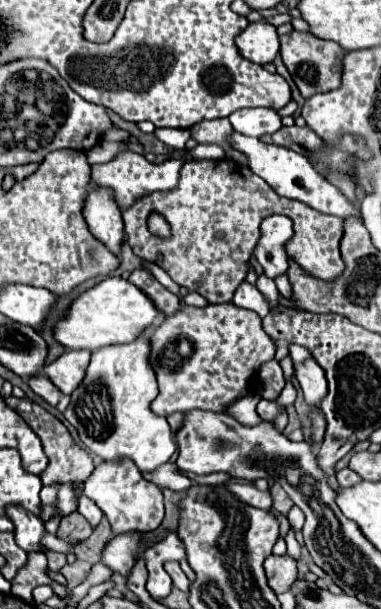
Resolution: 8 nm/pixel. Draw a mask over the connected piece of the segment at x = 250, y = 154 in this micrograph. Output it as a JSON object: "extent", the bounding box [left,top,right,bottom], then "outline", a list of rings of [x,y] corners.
{"extent":[226,132,362,218],"outline":[[[232,132],[226,142],[230,146],[234,146],[234,150],[246,154],[248,158],[248,166],[250,170],[260,176],[262,180],[266,180],[280,196],[286,198],[294,198],[300,200],[308,206],[312,206],[314,210],[320,210],[324,214],[332,214],[332,216],[340,216],[340,218],[350,218],[350,216],[358,216],[362,218],[362,214],[358,212],[358,208],[336,188],[332,186],[328,180],[324,180],[322,176],[316,174],[316,170],[312,168],[312,164],[306,160],[306,156],[294,152],[294,150],[286,150],[282,146],[274,146],[274,144],[264,144],[258,138],[250,138],[250,136],[242,136],[238,132]]]}

